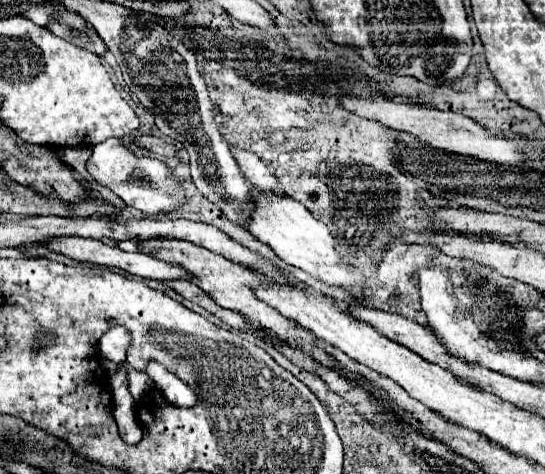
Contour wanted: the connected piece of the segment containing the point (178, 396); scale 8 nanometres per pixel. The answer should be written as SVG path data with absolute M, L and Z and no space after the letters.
M149 363L145 373L155 381L157 389L165 395L165 399L169 403L179 405L179 407L191 407L191 405L195 405L195 393L189 389L189 385L185 385L175 375L171 375L167 369L163 369L163 365Z

